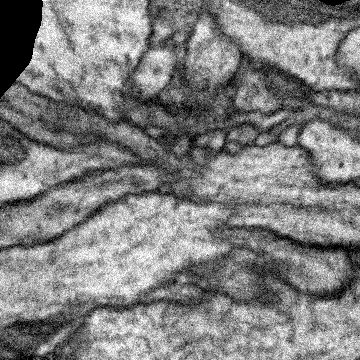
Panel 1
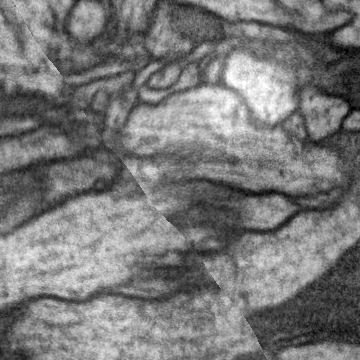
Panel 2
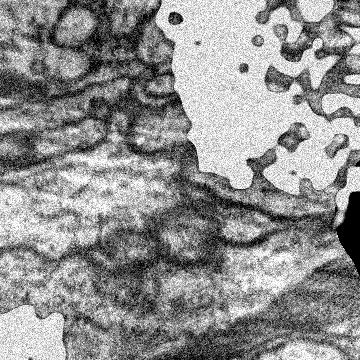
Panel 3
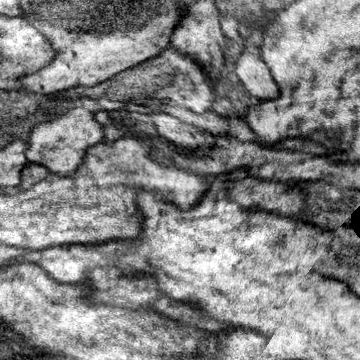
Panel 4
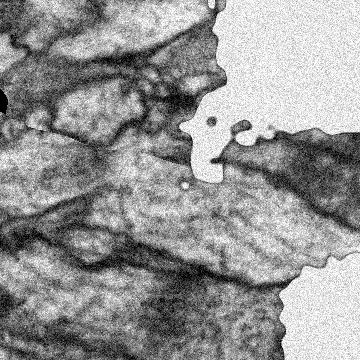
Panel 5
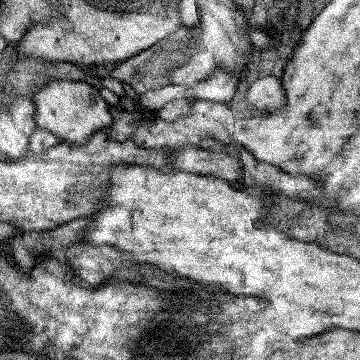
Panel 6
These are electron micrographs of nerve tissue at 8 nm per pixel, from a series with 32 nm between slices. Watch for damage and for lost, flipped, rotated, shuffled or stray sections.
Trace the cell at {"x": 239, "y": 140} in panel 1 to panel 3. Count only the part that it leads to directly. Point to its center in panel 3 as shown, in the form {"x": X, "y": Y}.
{"x": 166, "y": 85}

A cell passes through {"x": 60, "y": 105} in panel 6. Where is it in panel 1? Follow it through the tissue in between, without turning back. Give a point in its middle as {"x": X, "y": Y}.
{"x": 339, "y": 158}

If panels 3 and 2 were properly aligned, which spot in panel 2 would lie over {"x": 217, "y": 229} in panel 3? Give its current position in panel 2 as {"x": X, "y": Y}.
{"x": 246, "y": 218}

